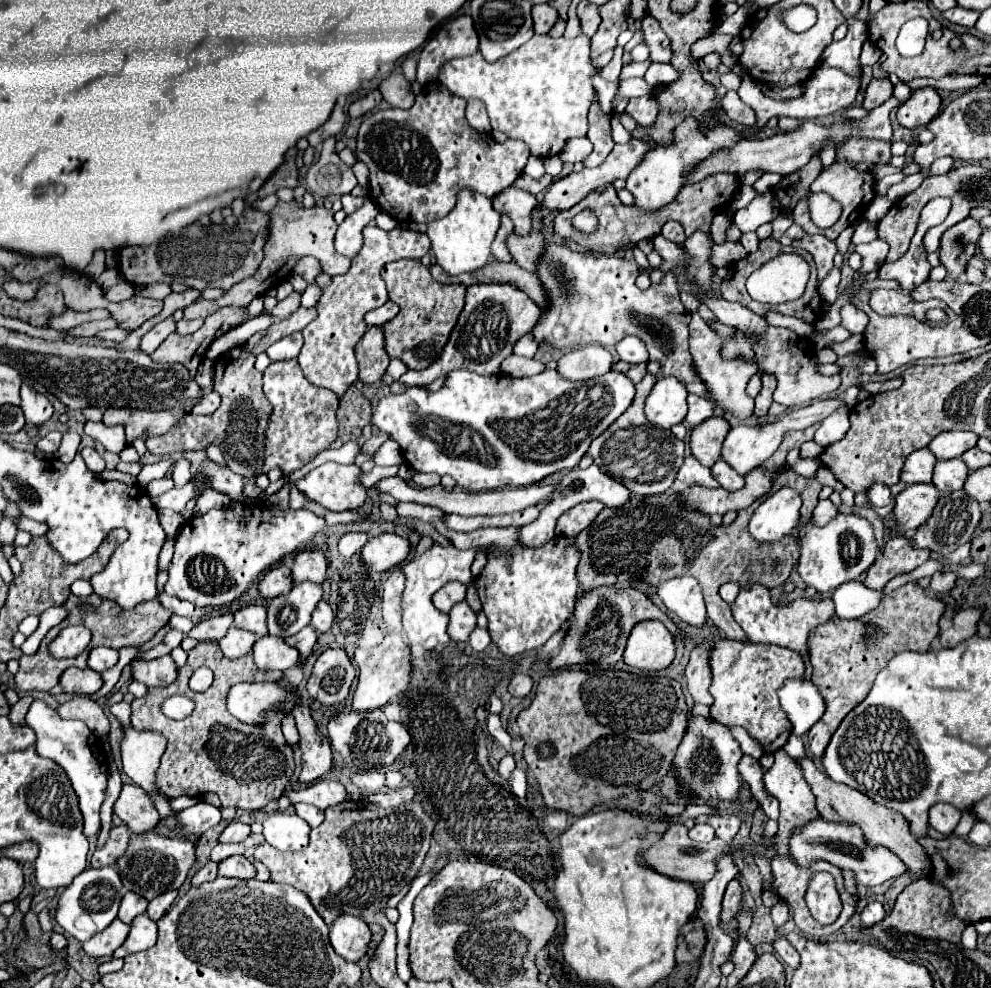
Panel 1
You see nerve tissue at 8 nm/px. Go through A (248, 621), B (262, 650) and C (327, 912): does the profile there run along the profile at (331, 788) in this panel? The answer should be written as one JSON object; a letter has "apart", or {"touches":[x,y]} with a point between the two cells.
{"A":"apart","B":"apart","C":{"touches":[336,804]}}

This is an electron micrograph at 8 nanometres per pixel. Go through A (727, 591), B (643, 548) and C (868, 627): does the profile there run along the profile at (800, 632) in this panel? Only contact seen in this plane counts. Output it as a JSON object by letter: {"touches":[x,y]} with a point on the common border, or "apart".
{"A":{"touches":[736,596]},"B":{"touches":[738,623]},"C":{"touches":[815,628]}}

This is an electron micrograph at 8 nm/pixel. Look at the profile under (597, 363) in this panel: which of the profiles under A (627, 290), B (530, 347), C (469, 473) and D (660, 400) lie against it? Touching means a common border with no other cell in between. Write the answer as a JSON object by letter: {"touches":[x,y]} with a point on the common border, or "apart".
{"A":{"touches":[584,344]},"B":"apart","C":{"touches":[582,380]},"D":"apart"}

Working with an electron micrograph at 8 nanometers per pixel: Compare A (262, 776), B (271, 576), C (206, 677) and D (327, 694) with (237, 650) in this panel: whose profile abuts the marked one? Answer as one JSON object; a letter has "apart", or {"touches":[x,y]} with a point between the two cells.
{"A":{"touches":[230,657]},"B":"apart","C":"apart","D":"apart"}

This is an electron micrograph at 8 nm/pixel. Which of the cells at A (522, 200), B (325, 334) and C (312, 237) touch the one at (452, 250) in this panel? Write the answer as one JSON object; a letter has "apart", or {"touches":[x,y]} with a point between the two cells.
{"A":{"touches":[495,207]},"B":{"touches":[428,238]},"C":"apart"}

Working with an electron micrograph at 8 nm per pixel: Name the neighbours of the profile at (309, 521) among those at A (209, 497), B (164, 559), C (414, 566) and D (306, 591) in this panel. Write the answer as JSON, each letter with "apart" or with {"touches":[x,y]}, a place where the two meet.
{"A":{"touches":[211,509]},"B":{"touches":[173,555]},"C":"apart","D":"apart"}

